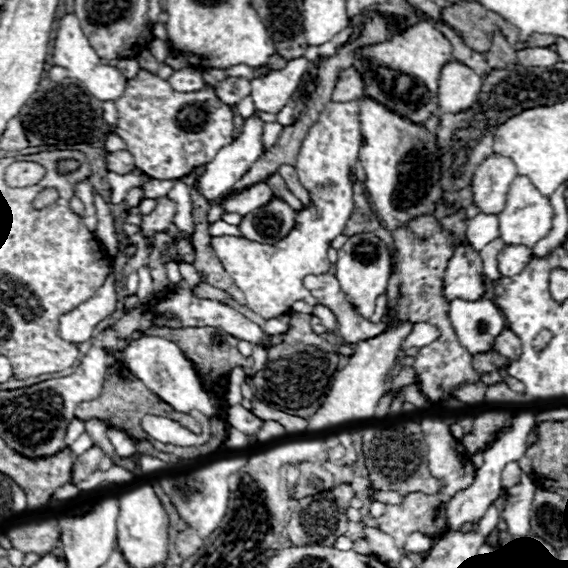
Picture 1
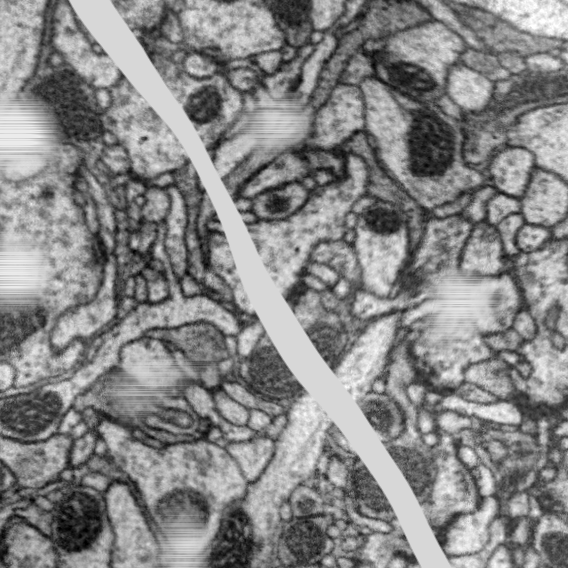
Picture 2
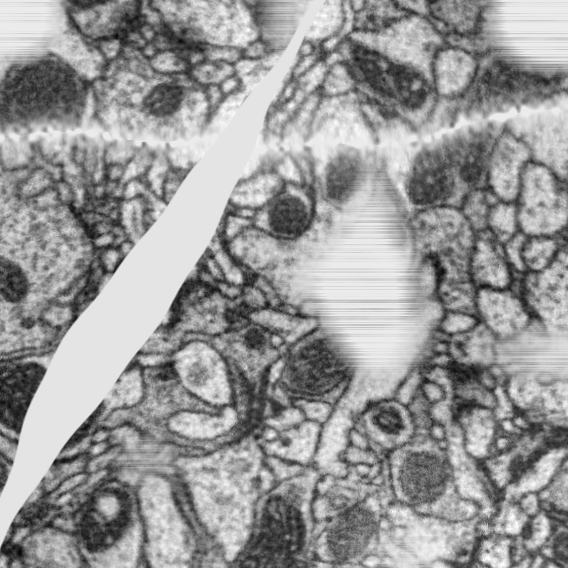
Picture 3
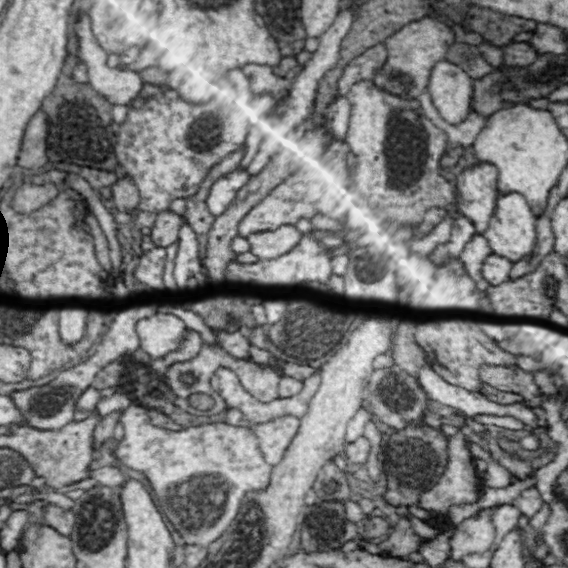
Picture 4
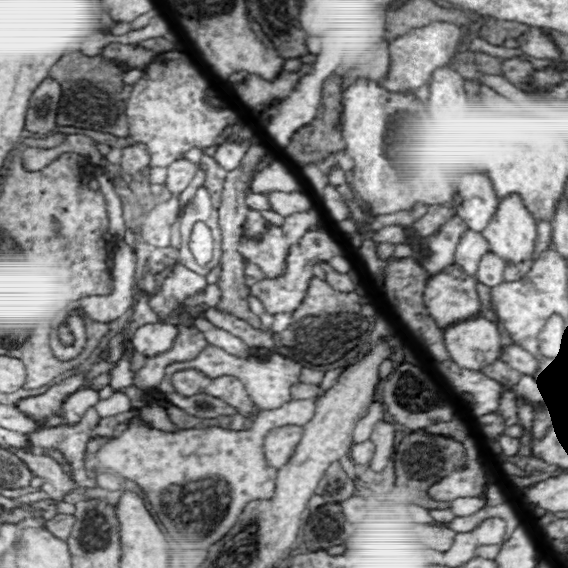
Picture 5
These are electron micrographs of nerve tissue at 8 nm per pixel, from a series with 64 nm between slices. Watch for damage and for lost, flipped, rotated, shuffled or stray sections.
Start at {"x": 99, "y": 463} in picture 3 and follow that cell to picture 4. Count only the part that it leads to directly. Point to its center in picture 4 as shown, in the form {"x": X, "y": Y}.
{"x": 104, "y": 432}

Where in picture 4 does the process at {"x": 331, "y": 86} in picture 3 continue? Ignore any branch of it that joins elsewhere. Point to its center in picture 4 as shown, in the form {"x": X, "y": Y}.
{"x": 363, "y": 69}

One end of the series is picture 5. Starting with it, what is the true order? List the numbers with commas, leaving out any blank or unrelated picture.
5, 4, 2, 1, 3

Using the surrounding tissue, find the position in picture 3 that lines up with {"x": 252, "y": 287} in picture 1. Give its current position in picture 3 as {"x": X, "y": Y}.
{"x": 279, "y": 281}

